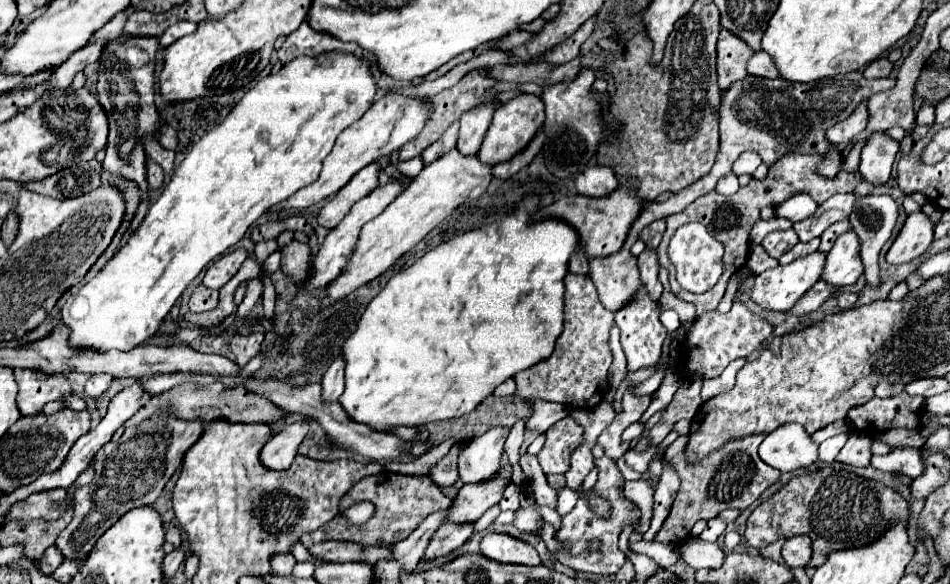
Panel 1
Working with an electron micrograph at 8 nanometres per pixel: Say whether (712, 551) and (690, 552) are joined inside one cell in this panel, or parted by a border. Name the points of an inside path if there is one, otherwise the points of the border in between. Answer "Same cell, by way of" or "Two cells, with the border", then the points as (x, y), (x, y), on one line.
Same cell, by way of (701, 549)

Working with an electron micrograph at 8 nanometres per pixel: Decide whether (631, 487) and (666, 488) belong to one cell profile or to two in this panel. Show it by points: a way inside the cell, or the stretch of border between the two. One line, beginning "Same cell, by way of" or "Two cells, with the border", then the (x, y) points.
Two cells, with the border (644, 535), (647, 532), (647, 529), (650, 525), (653, 516), (653, 503), (656, 483)

